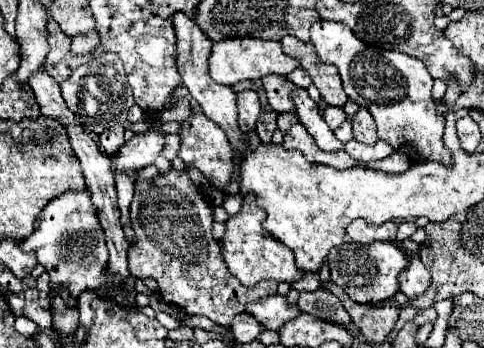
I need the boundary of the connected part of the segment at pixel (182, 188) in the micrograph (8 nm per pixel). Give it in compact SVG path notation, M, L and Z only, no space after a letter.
M170 169L166 175L152 179L138 177L130 221L136 235L128 251L130 273L140 279L156 279L160 297L170 305L182 307L186 315L204 315L228 329L232 317L244 313L252 301L276 295L276 281L260 281L256 287L244 287L228 273L220 243L212 237L214 209L186 171Z

